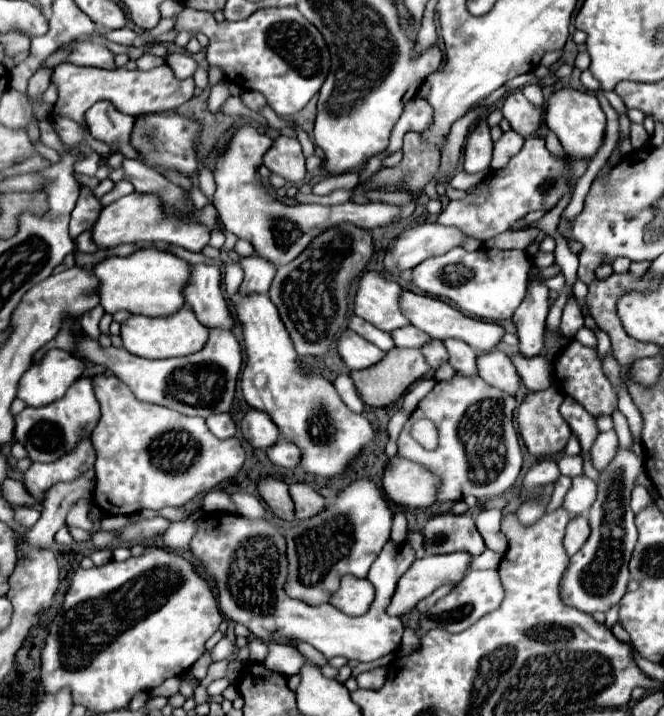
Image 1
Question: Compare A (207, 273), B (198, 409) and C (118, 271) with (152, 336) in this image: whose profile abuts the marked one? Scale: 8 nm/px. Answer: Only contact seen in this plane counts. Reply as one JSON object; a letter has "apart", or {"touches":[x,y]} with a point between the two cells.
{"A":{"touches":[196,316]},"B":{"touches":[168,357]},"C":{"touches":[158,316]}}

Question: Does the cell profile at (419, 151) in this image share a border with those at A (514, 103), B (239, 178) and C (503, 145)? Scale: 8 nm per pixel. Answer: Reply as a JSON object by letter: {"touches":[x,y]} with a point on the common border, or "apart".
{"A":"apart","B":{"touches":[359,202]},"C":"apart"}

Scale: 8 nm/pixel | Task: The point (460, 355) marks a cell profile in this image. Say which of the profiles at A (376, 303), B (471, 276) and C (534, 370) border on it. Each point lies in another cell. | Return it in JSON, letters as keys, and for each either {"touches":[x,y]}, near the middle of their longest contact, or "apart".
{"A":"apart","B":"apart","C":"apart"}

